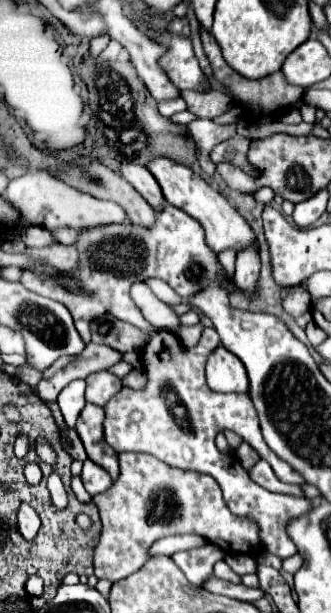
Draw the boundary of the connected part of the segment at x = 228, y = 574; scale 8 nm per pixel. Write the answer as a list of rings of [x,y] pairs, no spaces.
[[[219,560],[217,564],[215,564],[215,576],[217,578],[223,578],[223,580],[229,580],[229,582],[241,582],[241,576],[237,576],[229,566],[227,566],[227,562],[223,562],[223,560]]]

